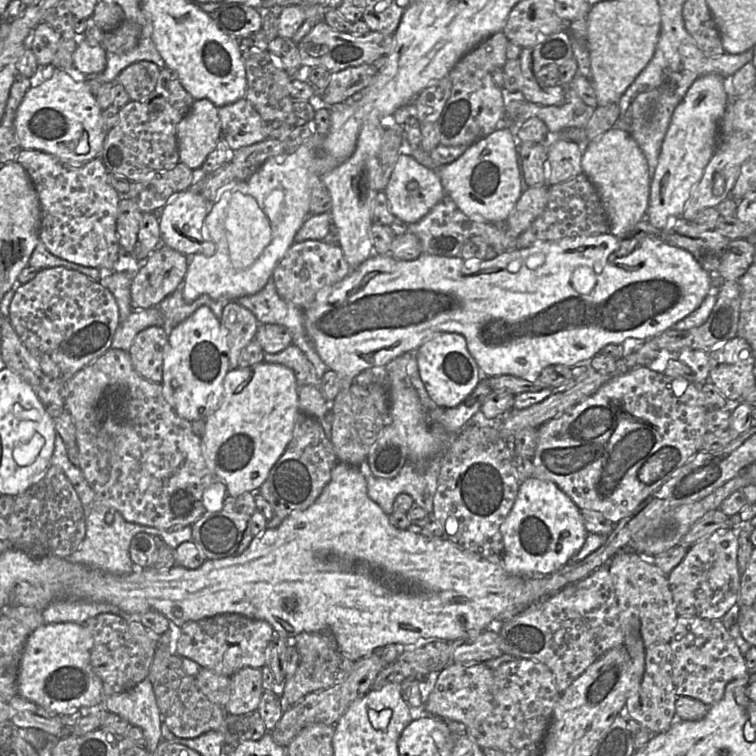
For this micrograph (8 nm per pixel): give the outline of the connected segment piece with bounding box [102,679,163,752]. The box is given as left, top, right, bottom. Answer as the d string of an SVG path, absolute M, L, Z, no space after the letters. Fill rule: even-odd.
M148 679L127 691L109 696L102 707L139 727L147 741L148 751L153 752L162 741L163 715L156 703L153 683Z

